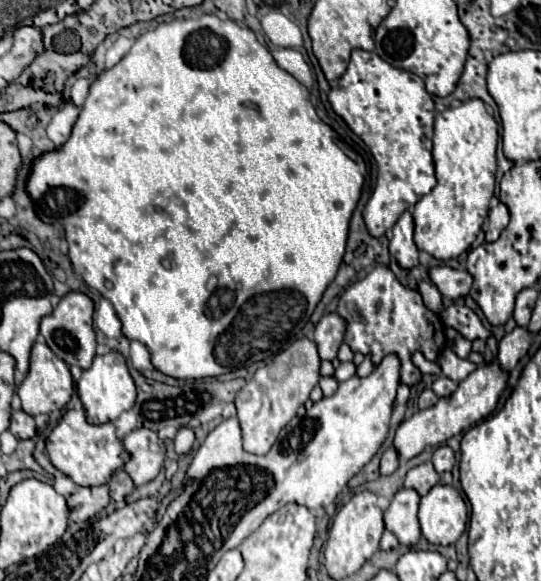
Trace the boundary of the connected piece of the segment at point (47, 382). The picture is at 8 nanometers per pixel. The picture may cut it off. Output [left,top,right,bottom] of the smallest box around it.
[18,343,74,415]

